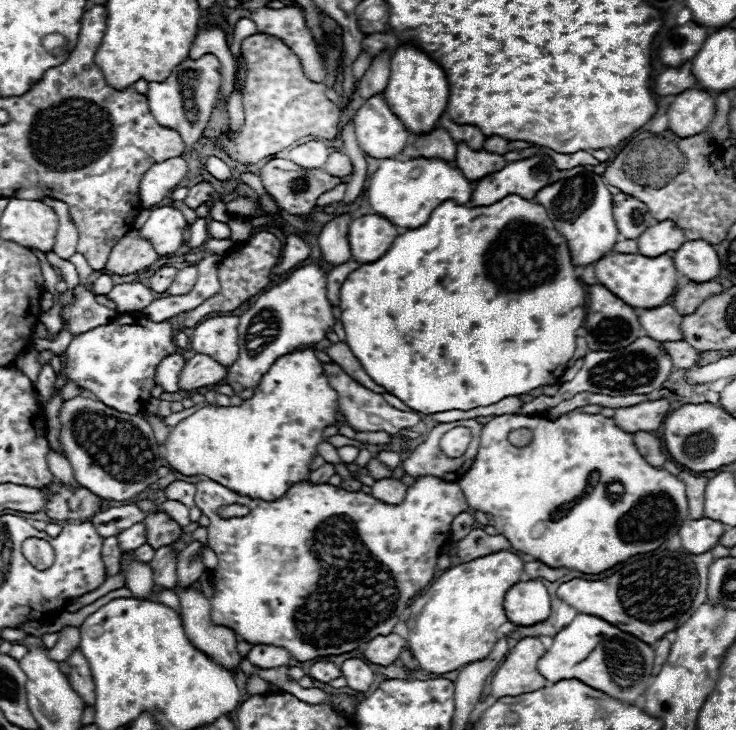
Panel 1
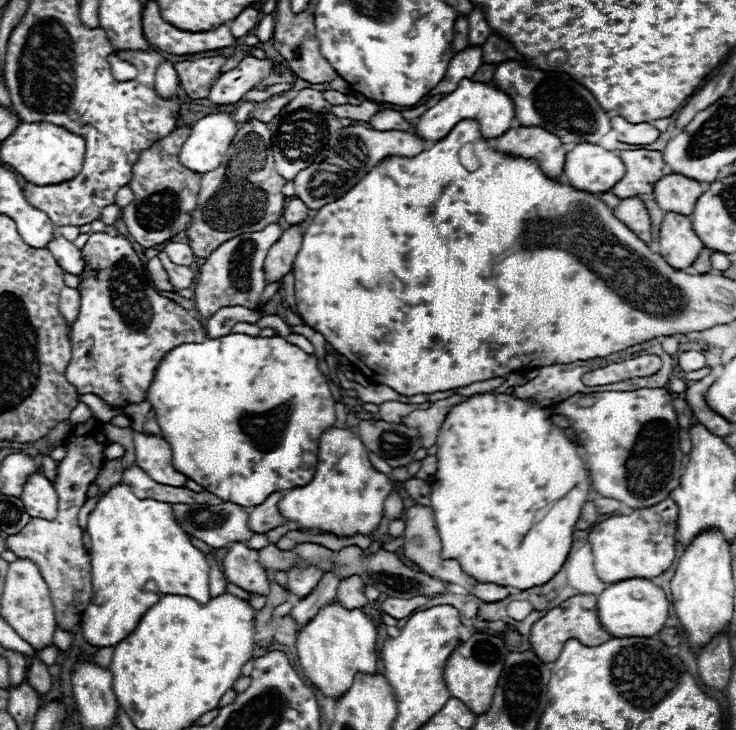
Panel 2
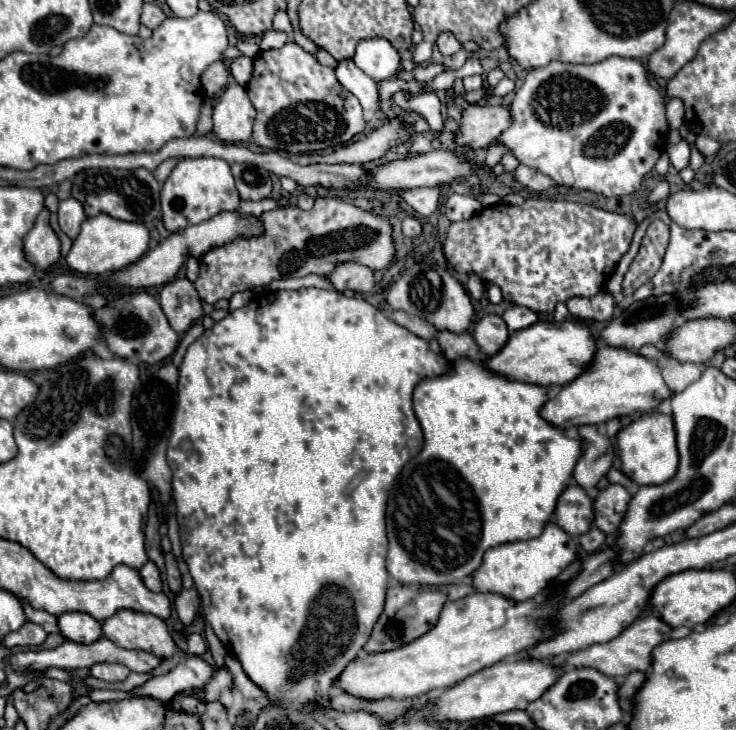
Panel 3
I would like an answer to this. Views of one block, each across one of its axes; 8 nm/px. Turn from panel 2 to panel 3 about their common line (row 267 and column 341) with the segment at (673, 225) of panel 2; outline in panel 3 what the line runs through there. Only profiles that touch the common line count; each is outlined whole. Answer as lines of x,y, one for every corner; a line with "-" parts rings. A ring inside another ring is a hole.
468,594
460,600
450,600
444,604
440,618
436,622
434,628
428,630
428,634
422,634
420,638
396,648
396,650
388,650
388,652
378,652
378,654
364,654
360,658
354,658
344,672
336,678
334,686
342,688
344,692
358,696
362,700
376,700
376,698
410,698
410,696
420,696
426,694
430,690
442,690
448,688
460,680
464,680
470,674
476,674
478,670
492,666
496,662
500,662
506,656
518,654
522,650
528,650
530,646
534,646
536,642
548,638
550,634
554,634
554,628
548,624
548,620
554,616
554,600
558,600
558,596
554,598
542,598
540,602
534,600
526,600
526,602
512,602
500,594

